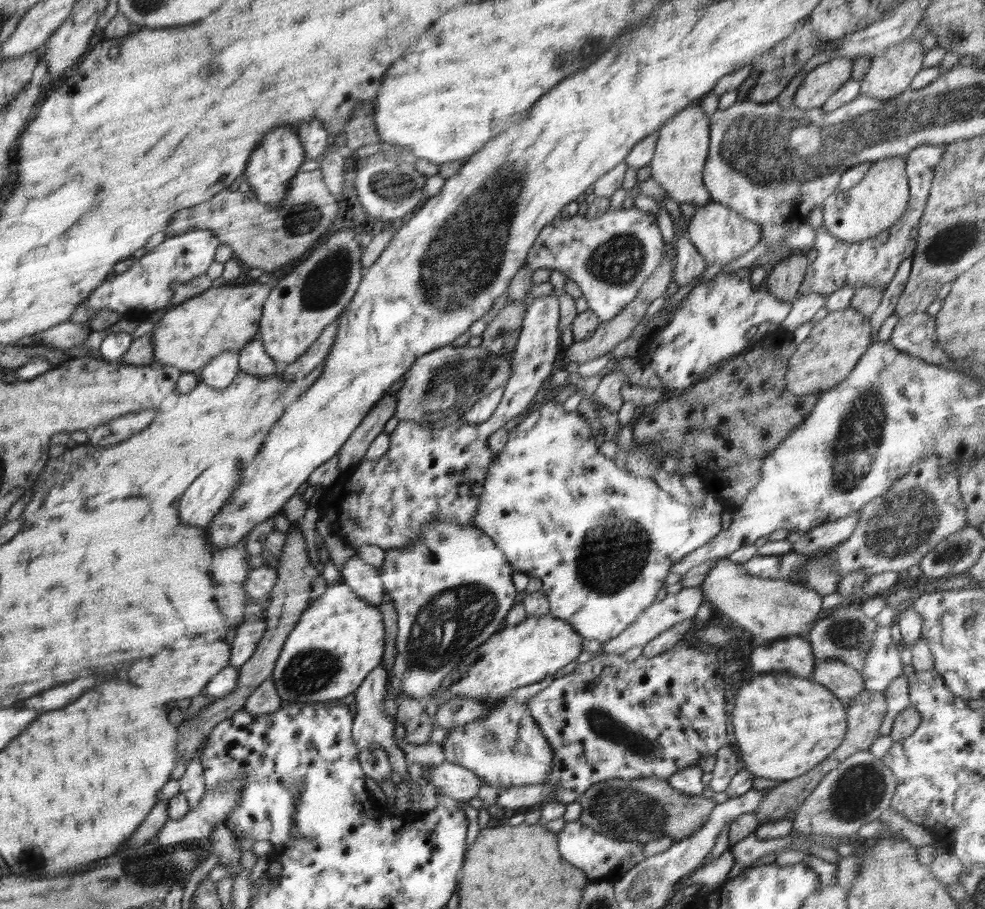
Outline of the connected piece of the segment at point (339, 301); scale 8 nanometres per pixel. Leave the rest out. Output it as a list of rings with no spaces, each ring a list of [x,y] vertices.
[[[346,228],[332,230],[282,279],[272,284],[259,330],[266,354],[283,368],[293,363],[348,306],[361,282],[363,248]]]

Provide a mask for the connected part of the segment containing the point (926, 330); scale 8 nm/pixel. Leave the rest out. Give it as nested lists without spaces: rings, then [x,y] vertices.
[[[914,312],[899,317],[889,342],[898,350],[918,356],[918,358],[932,364],[950,364],[944,356],[942,348],[938,348],[935,332],[935,316],[924,312]]]

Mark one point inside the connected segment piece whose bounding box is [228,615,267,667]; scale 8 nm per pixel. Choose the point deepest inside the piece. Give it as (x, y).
(252, 629)

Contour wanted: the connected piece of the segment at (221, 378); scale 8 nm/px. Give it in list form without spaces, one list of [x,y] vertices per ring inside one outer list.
[[[234,350],[214,356],[209,364],[197,373],[199,380],[216,389],[226,388],[240,371],[238,356],[239,352]]]

